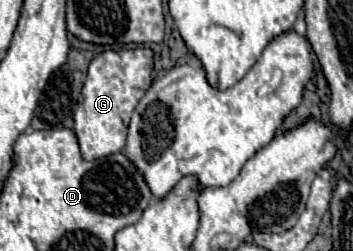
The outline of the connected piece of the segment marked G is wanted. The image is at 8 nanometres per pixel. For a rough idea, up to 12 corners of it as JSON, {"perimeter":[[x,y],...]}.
{"perimeter":[[150,47],[90,61],[74,131],[84,159],[124,149],[154,81]]}

